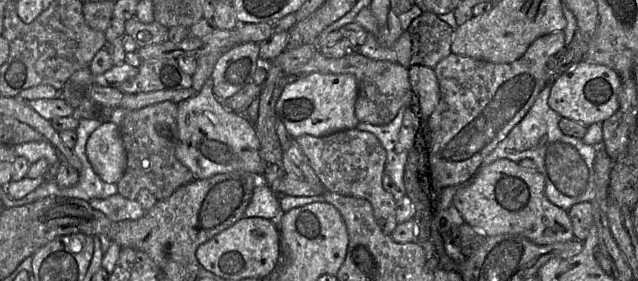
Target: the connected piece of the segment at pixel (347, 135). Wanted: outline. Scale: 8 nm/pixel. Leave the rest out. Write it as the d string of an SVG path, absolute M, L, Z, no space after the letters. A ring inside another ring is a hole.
M352 128L321 137L302 135L294 138L294 141L307 157L327 191L366 199L372 206L374 218L381 230L387 235L393 232L398 224L395 213L396 201L382 186L386 151L374 134Z

